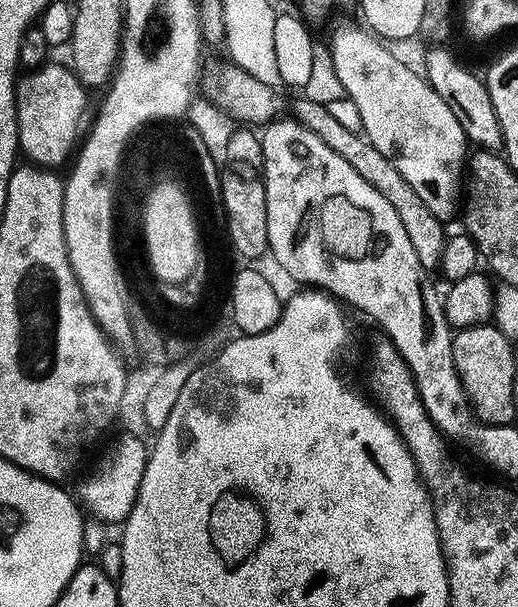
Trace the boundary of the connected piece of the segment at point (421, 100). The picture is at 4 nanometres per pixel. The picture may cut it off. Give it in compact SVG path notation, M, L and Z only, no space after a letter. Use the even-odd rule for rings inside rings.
M348 24L336 29L332 36L330 62L335 66L335 72L343 84L345 95L358 108L365 139L368 139L383 156L392 158L399 172L406 178L409 186L415 190L426 208L441 223L450 224L457 212L459 215L464 200L460 192L464 190L462 178L464 176L465 179L470 156L468 136L452 107L433 90L427 79L386 48L388 46L381 39L369 31L366 32L352 28Z

